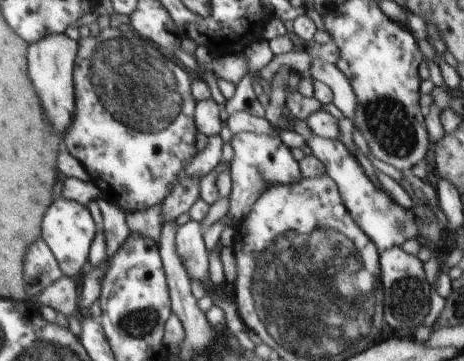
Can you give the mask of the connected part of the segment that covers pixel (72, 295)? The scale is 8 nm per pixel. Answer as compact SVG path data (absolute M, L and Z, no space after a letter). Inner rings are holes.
M63 275L51 286L42 290L36 300L39 307L48 306L64 314L69 319L69 328L71 328L72 333L79 338L82 333L82 326L80 319L75 316L78 309L78 297L77 284L73 281L73 278Z

